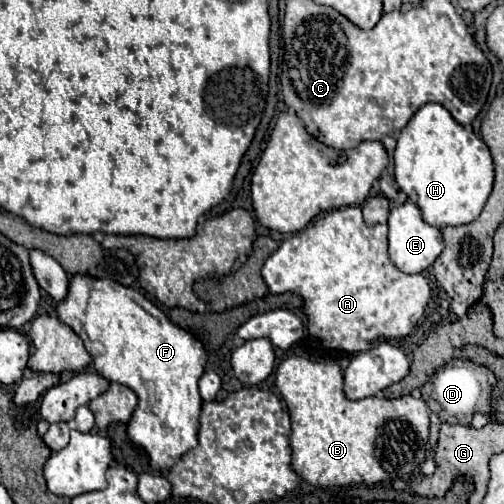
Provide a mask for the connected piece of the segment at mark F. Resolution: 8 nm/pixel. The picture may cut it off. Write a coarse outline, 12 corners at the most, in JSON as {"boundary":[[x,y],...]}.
{"boundary":[[73,276],[59,320],[137,394],[127,436],[167,476],[197,446],[201,342],[139,290]]}

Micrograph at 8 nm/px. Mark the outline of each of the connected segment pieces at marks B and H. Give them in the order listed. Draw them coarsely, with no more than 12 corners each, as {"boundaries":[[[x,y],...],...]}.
{"boundaries":[[[285,358],[291,466],[313,486],[409,478],[423,398],[347,400],[331,362]],[[441,104],[397,138],[397,186],[435,228],[473,222],[487,144]]]}

